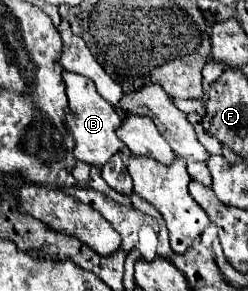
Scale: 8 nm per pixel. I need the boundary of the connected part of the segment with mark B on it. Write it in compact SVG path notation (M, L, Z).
M63 71L63 81L67 85L67 97L69 97L69 107L71 107L71 113L67 115L67 129L75 137L73 155L77 161L83 161L83 163L95 165L95 167L103 167L115 153L127 149L125 143L121 143L121 139L117 139L117 135L115 135L115 129L121 125L121 117L115 113L113 105L107 103L97 93L93 83L89 79L85 79L83 75Z

